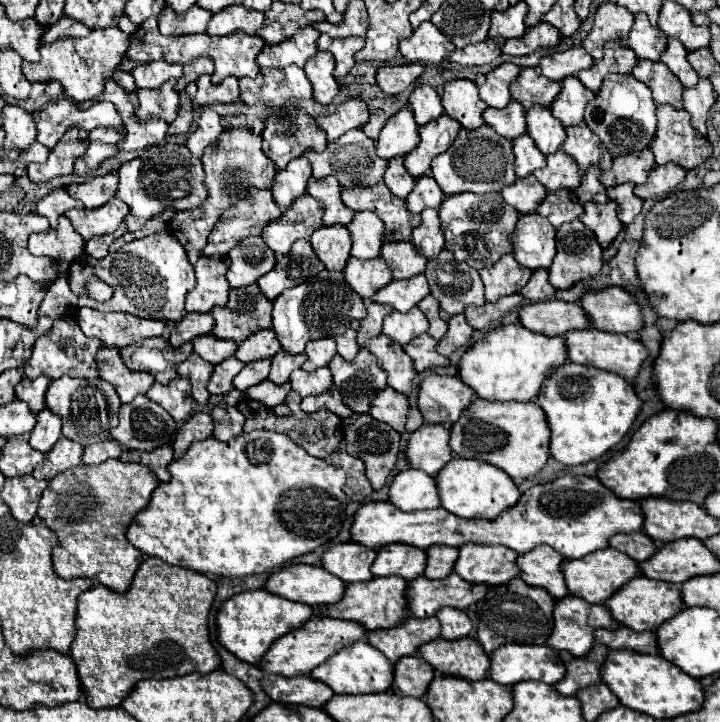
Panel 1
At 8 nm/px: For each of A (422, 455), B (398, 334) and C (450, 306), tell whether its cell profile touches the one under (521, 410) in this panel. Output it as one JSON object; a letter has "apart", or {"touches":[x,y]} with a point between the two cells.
{"A":{"touches":[449,443]},"B":"apart","C":"apart"}

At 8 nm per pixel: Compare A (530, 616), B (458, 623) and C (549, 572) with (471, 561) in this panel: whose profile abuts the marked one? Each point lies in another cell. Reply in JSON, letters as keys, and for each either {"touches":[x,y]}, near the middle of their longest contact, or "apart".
{"A":{"touches":[505,583]},"B":"apart","C":{"touches":[518,566]}}

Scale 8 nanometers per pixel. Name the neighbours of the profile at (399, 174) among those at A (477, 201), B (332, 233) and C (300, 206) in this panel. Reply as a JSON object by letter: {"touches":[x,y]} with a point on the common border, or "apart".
{"A":"apart","B":"apart","C":"apart"}

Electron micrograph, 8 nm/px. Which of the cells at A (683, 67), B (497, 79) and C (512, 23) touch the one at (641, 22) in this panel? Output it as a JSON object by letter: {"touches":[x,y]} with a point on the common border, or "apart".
{"A":{"touches":[664,50]},"B":"apart","C":"apart"}

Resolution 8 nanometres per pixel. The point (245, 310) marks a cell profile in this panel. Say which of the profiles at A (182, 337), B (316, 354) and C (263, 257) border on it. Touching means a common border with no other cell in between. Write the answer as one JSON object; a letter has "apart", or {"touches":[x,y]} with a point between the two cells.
{"A":{"touches":[213,323]},"B":"apart","C":{"touches":[244,286]}}

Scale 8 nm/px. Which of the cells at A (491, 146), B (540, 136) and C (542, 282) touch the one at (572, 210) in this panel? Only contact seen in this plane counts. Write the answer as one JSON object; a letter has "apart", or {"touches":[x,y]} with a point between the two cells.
{"A":"apart","B":"apart","C":"apart"}

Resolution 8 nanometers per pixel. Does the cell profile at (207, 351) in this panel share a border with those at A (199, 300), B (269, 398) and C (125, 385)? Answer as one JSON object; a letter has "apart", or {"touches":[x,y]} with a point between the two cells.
{"A":"apart","B":"apart","C":"apart"}

